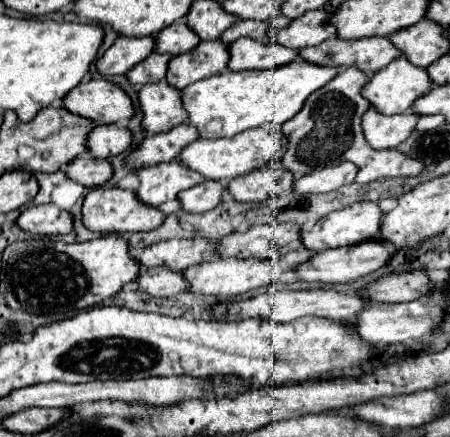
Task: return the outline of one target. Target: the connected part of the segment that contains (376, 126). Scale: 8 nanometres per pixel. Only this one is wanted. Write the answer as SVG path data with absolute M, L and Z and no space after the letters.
M370 107L364 113L364 133L374 149L396 149L416 129L420 115L408 111L400 115L384 115Z

